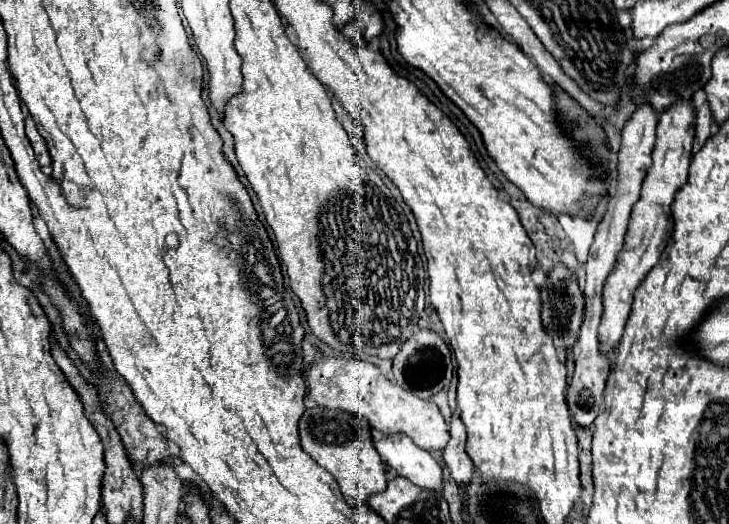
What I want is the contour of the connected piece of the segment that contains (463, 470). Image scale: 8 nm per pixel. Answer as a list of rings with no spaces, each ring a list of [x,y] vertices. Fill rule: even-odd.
[[[453,417],[449,431],[451,431],[451,439],[447,443],[447,449],[443,449],[443,461],[445,461],[445,467],[449,469],[451,479],[457,483],[457,487],[465,489],[473,477],[473,469],[471,469],[471,459],[465,453],[467,433],[459,417]]]

